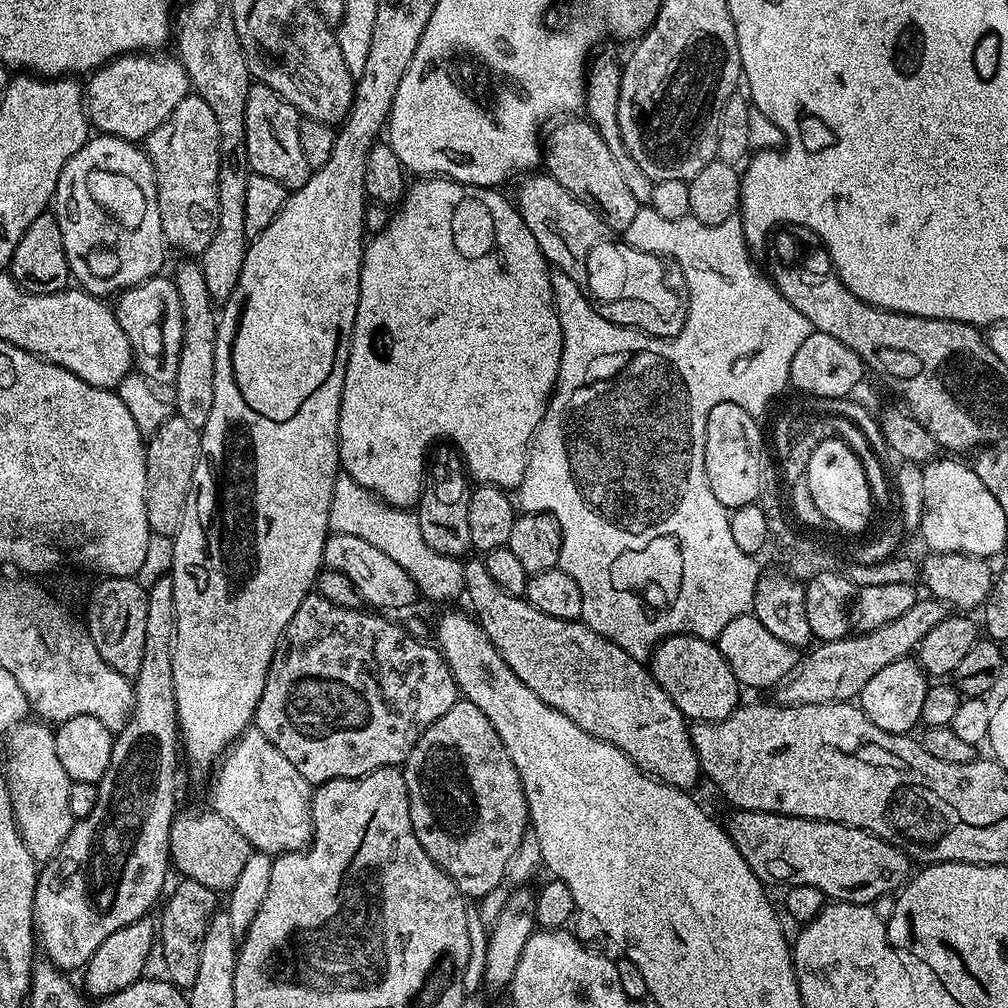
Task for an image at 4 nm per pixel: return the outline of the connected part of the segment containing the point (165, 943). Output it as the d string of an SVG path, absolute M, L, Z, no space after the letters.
M187 878L179 882L181 884L173 890L172 897L164 908L164 917L158 920L158 952L164 955L163 975L177 988L187 990L194 986L194 978L198 978L202 938L218 911L218 894L210 886L202 886L202 882Z

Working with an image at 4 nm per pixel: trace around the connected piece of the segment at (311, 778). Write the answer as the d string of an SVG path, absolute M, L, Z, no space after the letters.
M319 594L308 595L298 606L298 610L294 610L294 618L290 618L284 635L280 638L280 645L276 648L268 667L268 677L266 686L262 690L262 698L256 707L254 727L284 755L286 762L290 762L290 766L294 766L294 770L298 770L298 774L302 774L302 778L306 778L313 786L351 776L365 776L376 768L403 765L420 735L434 722L438 722L438 718L442 718L442 714L446 714L446 710L450 710L450 706L454 706L458 699L456 679L439 647L431 643L423 644L425 642L423 639L413 636L403 623L395 624L394 621L387 620L384 617L387 615L377 614L372 610L360 611L359 607L344 608L340 604L332 604L326 597Z

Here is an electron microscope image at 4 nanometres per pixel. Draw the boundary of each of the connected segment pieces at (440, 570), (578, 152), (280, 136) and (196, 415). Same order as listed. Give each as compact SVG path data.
M347 474L336 477L334 494L330 494L329 533L350 534L353 538L362 538L370 546L378 546L382 554L394 558L410 578L414 578L417 593L428 600L456 600L465 595L464 560L455 556L438 554L426 542L422 535L422 526L418 526L415 511L407 508L395 508L372 492L366 491L354 478Z
M580 118L561 119L549 136L547 133L542 144L543 167L547 175L553 176L559 184L566 186L566 190L570 190L570 194L574 194L578 202L594 210L613 233L627 233L630 222L634 222L634 214L638 214L641 205L634 198L634 194L630 194L622 170L618 170L618 162L614 154L610 154L610 146L602 142L596 127L587 119L576 119Z
M256 82L246 94L246 154L248 167L257 176L274 178L283 188L295 190L306 183L310 169L302 154L302 138L298 138L302 117L296 107L286 102L270 86Z
M184 262L172 276L173 284L182 302L183 342L179 350L178 374L172 385L175 413L195 428L203 429L214 402L214 354L216 353L216 325L218 323L214 301L206 290L205 278L199 263Z

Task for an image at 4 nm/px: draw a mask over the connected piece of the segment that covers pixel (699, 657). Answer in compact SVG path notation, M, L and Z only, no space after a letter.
M667 636L656 646L650 657L650 671L658 686L670 694L674 706L678 706L685 718L692 722L711 722L724 720L741 703L742 685L734 678L734 670L722 658L719 647L713 641L703 640L697 636Z

